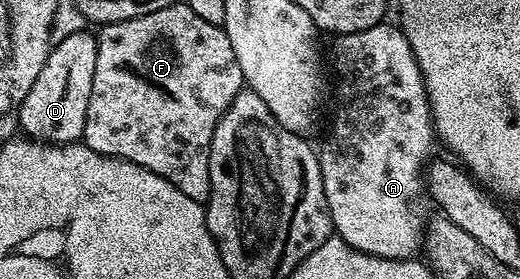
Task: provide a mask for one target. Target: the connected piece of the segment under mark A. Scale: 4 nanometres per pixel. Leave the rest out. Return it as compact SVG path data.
M382 23L375 27L367 27L367 31L343 33L336 38L333 45L333 69L337 72L337 110L333 113L333 126L329 129L329 142L320 146L319 160L323 175L323 191L327 199L329 214L333 220L333 232L350 245L372 257L382 257L388 261L407 261L416 258L423 249L423 238L427 218L430 216L431 201L427 196L427 181L423 174L431 161L429 152L435 145L433 115L429 107L429 96L425 90L425 80L419 71L419 63L411 51L411 43L407 43L407 35L396 24Z

